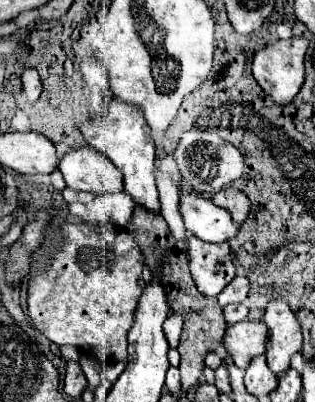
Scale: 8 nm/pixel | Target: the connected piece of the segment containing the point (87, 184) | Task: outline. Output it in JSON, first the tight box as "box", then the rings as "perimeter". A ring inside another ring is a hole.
{"box":[58,147,122,193],"perimeter":[[[82,147],[66,153],[58,169],[64,175],[66,187],[76,191],[92,193],[118,193],[122,187],[122,173],[106,155],[98,153],[94,147]]]}

